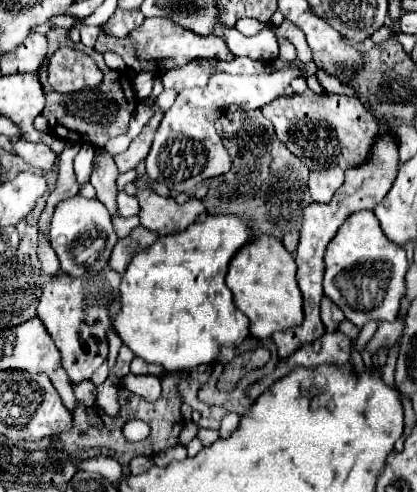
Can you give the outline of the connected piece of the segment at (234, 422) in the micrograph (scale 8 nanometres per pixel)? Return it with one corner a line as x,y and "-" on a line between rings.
235,413
227,414
221,421
219,435
221,438
228,438
232,432
238,427
240,416

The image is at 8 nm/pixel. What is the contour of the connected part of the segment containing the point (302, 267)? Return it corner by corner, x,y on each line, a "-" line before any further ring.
384,133
374,143
374,153
370,155
368,163
362,167
354,167
346,171
346,181
342,185
342,191
328,203
312,203
304,209
304,221
300,229
300,243
296,249
296,265
298,265
298,287
304,295
304,321
300,327
280,331
272,335
272,341
278,347
278,357
288,359
292,353
296,353
304,343
314,343
318,337
324,335
324,325
320,321
320,299
324,295
322,291
322,277
324,277
324,251
330,239
336,235
338,227
346,221
348,215
360,211
360,209
374,209
390,191
398,171
398,145
390,133

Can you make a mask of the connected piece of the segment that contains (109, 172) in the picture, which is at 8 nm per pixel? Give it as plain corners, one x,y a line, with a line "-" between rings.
96,147
100,153
94,157
94,171
92,171
92,185
98,193
98,199
106,205
110,215
116,215
116,177
118,169
114,159
104,151
104,147

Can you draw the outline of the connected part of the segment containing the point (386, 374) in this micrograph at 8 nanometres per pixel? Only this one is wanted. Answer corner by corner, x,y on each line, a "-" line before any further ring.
398,345
390,351
386,365
380,369
382,371
382,381
392,389
396,389
396,385
394,385
394,355
398,355

